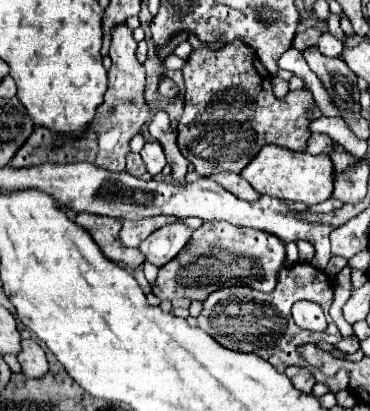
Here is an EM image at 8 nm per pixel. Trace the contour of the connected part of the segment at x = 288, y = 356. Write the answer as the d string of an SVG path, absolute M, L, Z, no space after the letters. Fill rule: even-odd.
M294 264L294 266L282 268L282 278L280 278L276 290L270 294L256 292L248 286L232 286L232 288L220 288L220 290L212 292L204 300L204 310L198 316L198 326L204 332L208 332L216 342L220 342L222 346L226 346L230 350L252 352L252 354L268 360L278 372L284 372L288 366L308 366L312 370L312 376L316 378L316 382L326 382L332 388L332 392L338 392L338 390L344 390L348 384L322 374L318 368L312 368L298 354L298 348L302 344L320 342L320 340L336 344L342 338L340 332L334 328L334 322L329 315L332 300L334 300L334 284L322 270L314 268L312 264ZM296 300L318 302L327 317L326 330L310 332L310 330L298 328L290 318L290 308Z

